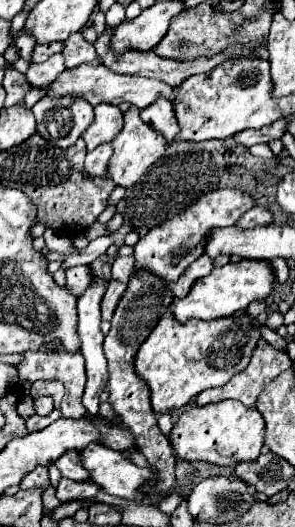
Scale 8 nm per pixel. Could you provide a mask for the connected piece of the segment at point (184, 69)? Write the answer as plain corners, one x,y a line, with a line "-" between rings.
103,32
95,42
95,50
113,72
157,78
169,82
169,86
179,86
185,78
197,72
209,72
217,66
215,58
197,58
195,62
173,62
157,54
121,54
121,58
113,58
113,54
109,54
111,34
113,32

